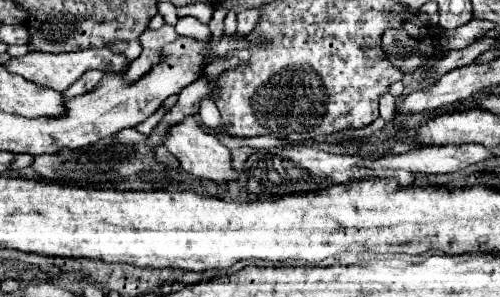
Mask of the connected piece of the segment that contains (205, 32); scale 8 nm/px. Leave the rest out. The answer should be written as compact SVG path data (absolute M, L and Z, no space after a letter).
M191 16L179 18L175 30L180 36L192 37L199 41L208 41L212 38L208 25Z

